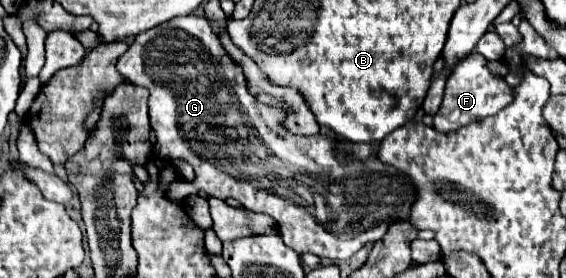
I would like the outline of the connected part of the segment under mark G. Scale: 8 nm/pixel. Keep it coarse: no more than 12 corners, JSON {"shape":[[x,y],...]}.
{"shape":[[206,18],[118,58],[154,152],[332,262],[408,218],[416,188],[340,138],[292,134]]}

